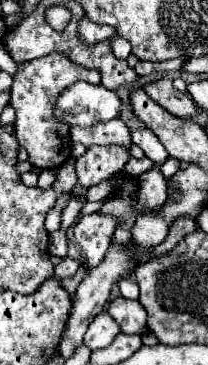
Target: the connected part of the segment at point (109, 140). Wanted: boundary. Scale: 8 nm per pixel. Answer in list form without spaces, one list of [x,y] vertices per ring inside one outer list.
[[[120,118],[110,120],[110,122],[100,122],[92,128],[72,126],[70,136],[72,136],[74,142],[84,144],[86,148],[90,148],[90,146],[110,146],[110,144],[120,144],[120,146],[132,144],[130,130]]]

